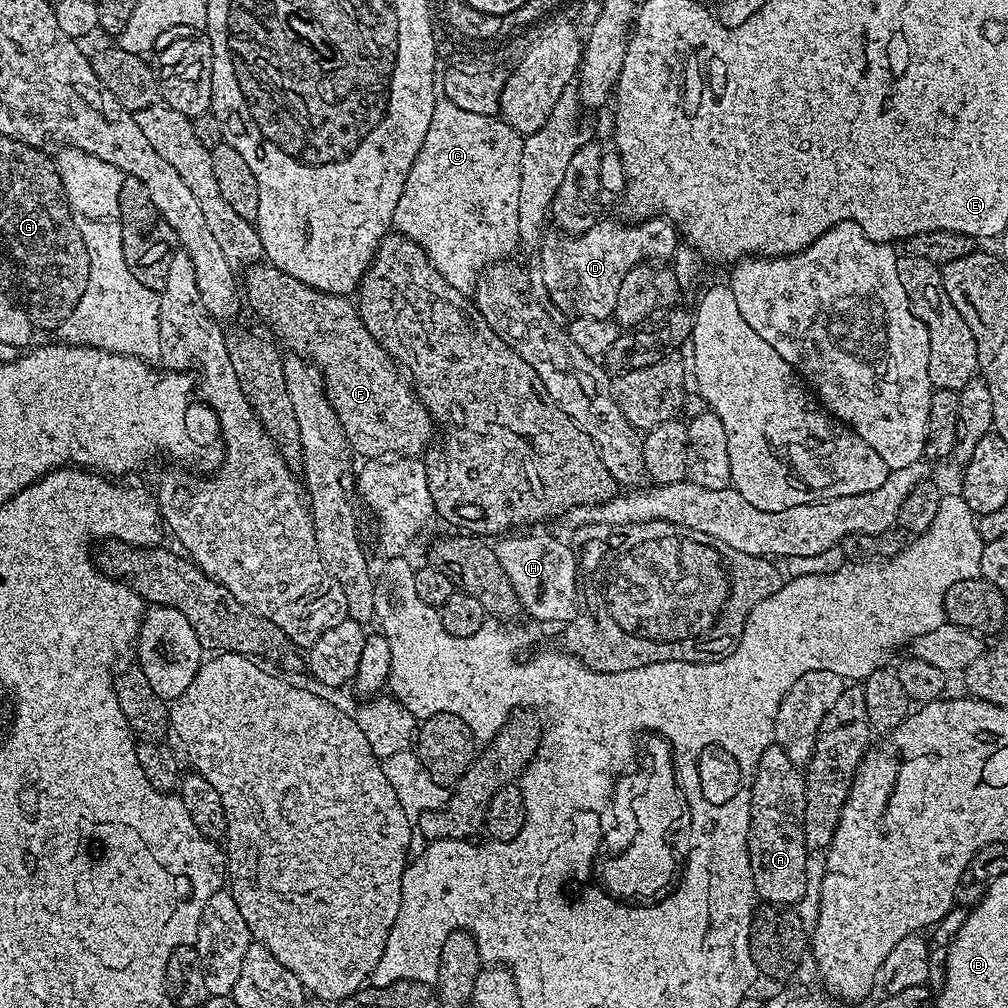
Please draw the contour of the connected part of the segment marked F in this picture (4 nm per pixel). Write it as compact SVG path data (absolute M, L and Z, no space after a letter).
M257 262L251 265L247 272L248 277L245 280L243 277L242 280L247 307L249 304L260 315L257 317L271 328L277 341L285 345L288 343L295 355L308 360L320 371L330 406L334 406L334 414L338 414L338 422L346 434L348 447L357 457L358 455L362 456L361 458L419 457L433 443L434 425L431 414L416 397L416 390L400 365L379 344L374 334L366 330L359 307L353 301L351 304L348 296L335 296L329 292L314 290L306 286L306 282L290 278L290 274L278 270L267 262Z

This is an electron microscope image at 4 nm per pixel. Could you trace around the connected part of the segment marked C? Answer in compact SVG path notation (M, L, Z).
M447 98L437 99L430 130L426 130L426 142L422 142L422 150L418 150L418 158L410 168L392 222L395 231L410 237L426 250L434 270L438 270L454 290L475 293L481 272L489 264L511 257L508 255L520 244L518 194L523 145L524 136L515 132L503 118L474 114Z

